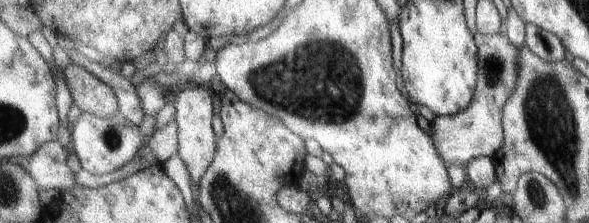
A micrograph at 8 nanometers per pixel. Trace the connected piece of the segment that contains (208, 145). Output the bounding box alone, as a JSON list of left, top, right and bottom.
[173,84,218,199]

